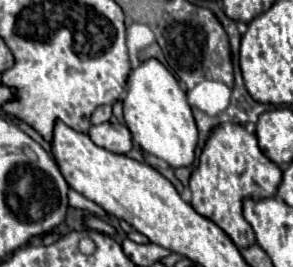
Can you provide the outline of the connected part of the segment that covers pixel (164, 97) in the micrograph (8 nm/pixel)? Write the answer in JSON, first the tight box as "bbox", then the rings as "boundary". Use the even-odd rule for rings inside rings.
{"bbox":[124,58,198,168],"boundary":[[[156,58],[140,62],[138,68],[132,68],[126,80],[126,96],[124,104],[124,120],[128,130],[132,132],[132,140],[140,144],[140,148],[156,158],[162,158],[172,168],[190,166],[194,162],[194,148],[198,142],[198,128],[186,102],[186,92],[180,88],[178,80],[172,72],[160,64]]]}

